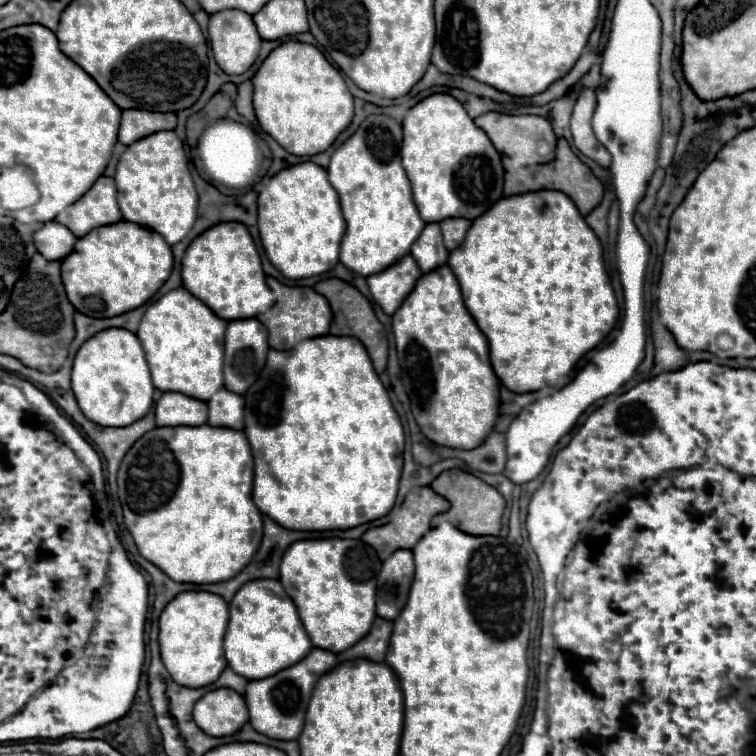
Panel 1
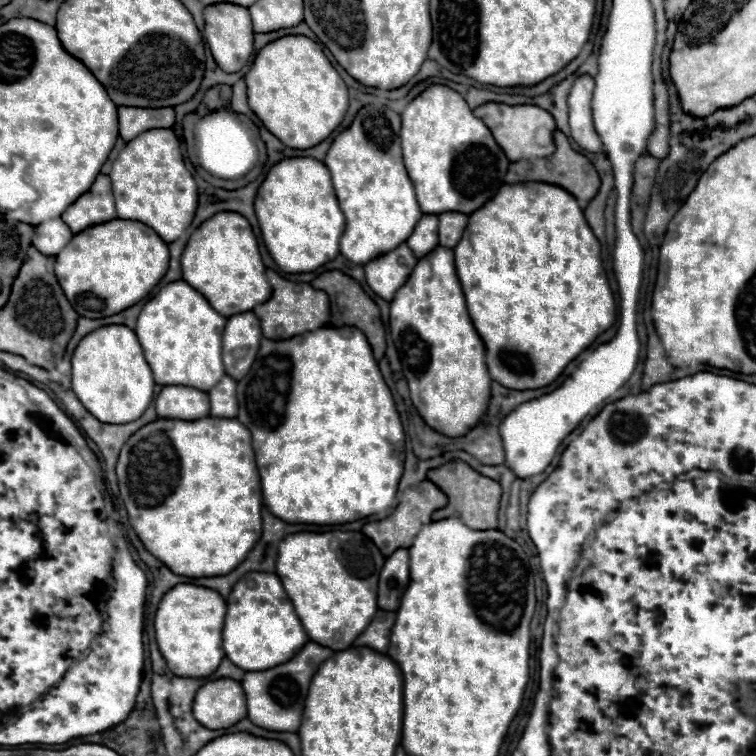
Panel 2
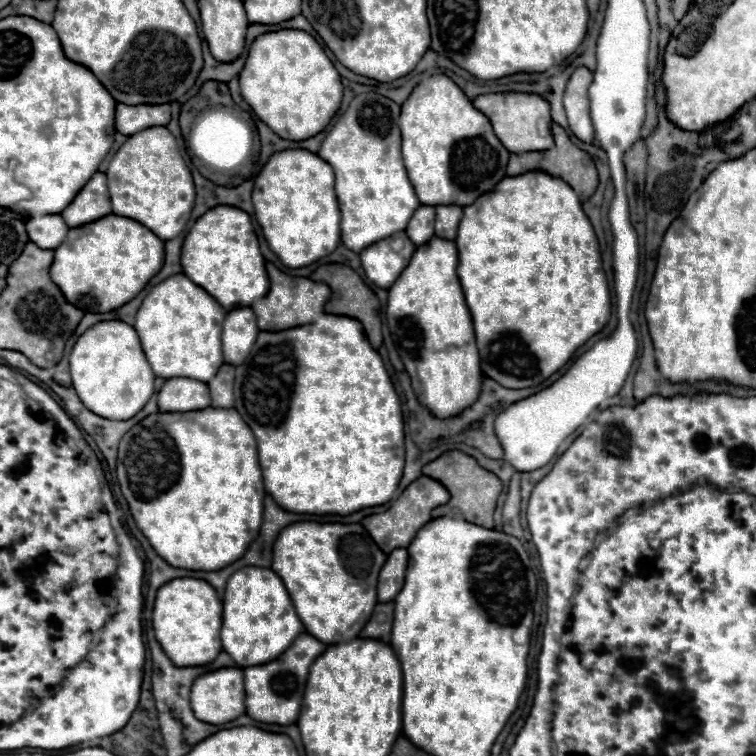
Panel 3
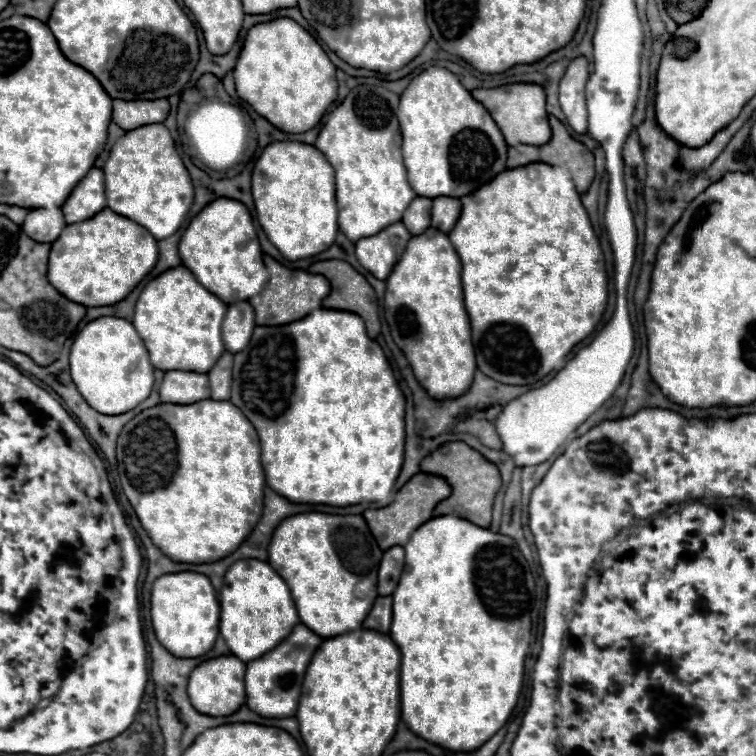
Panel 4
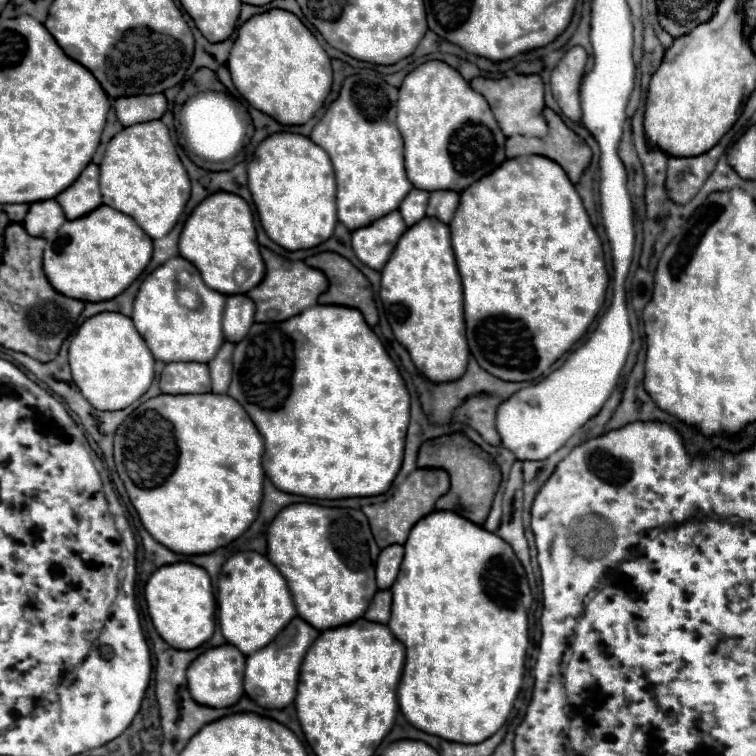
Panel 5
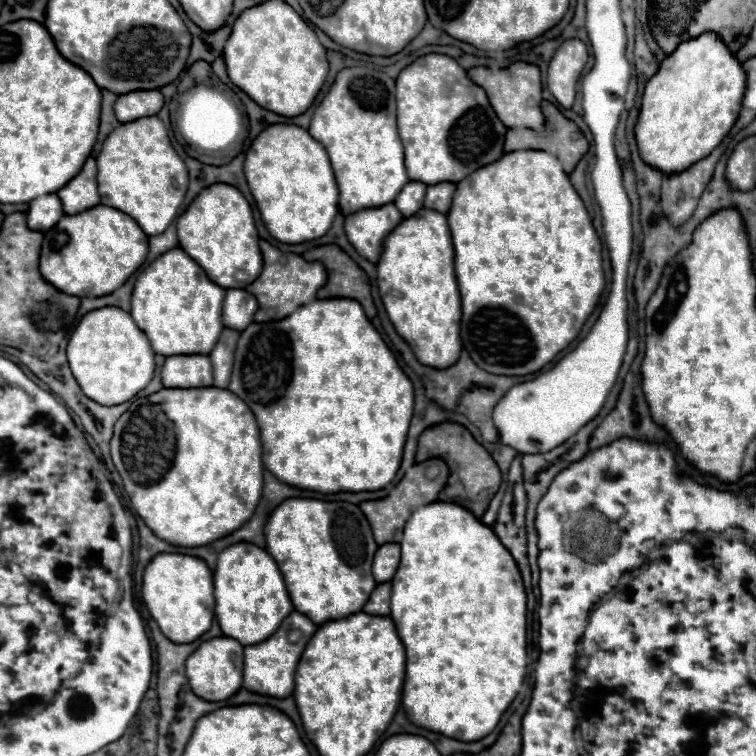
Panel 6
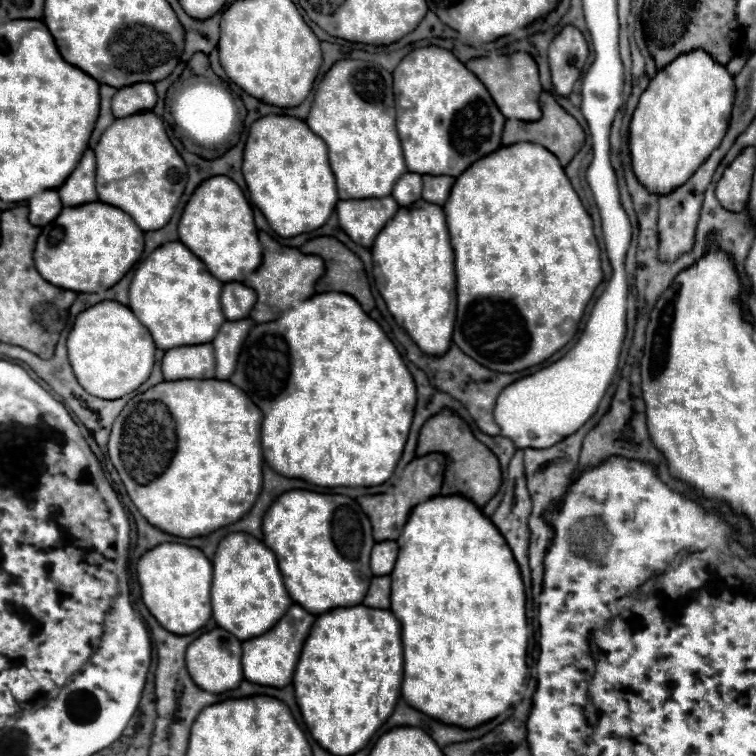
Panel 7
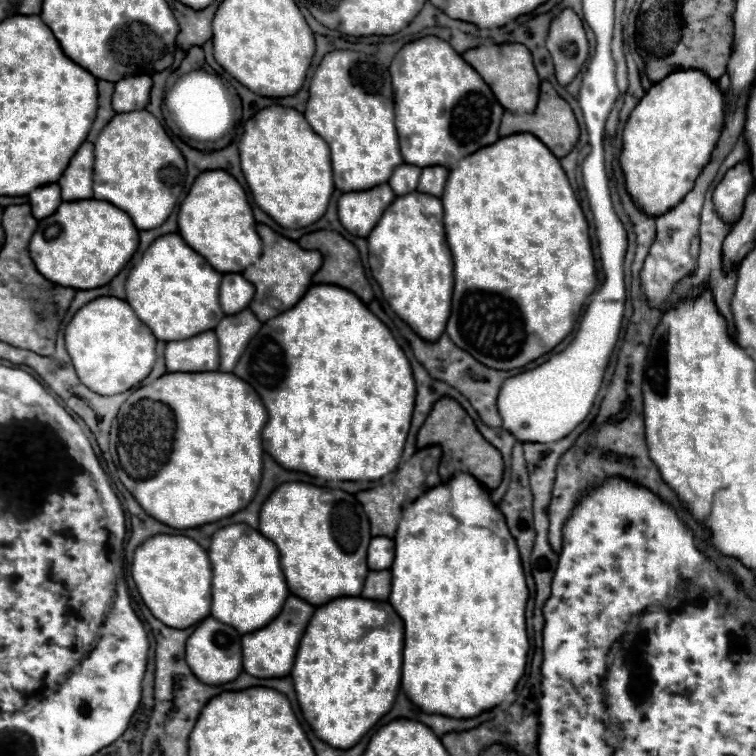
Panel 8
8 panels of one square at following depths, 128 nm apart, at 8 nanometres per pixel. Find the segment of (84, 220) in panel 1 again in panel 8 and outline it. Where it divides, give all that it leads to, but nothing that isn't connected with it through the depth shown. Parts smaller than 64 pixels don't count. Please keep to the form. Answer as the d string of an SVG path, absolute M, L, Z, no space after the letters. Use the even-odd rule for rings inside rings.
M84 142L82 148L78 148L78 156L70 160L66 172L62 174L62 180L58 180L64 202L94 198L92 196L92 172L94 172L92 166L94 166L94 148L92 148L92 142Z

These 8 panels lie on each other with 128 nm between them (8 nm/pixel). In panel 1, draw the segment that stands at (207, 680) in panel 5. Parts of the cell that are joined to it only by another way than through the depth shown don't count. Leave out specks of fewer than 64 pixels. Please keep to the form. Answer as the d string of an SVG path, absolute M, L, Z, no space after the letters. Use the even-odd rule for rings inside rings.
M232 688L206 692L206 696L194 704L194 720L198 728L210 732L210 736L230 736L248 722L244 696Z

